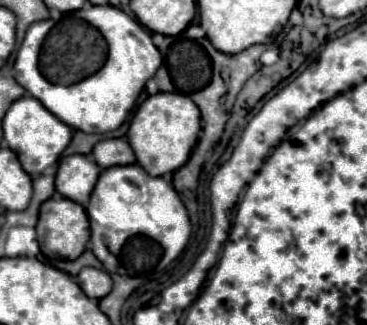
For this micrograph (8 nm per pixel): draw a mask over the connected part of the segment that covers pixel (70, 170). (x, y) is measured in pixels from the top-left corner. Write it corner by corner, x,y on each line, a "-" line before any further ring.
88,155
62,157
56,171
56,191
66,199
86,205
98,175
100,167

